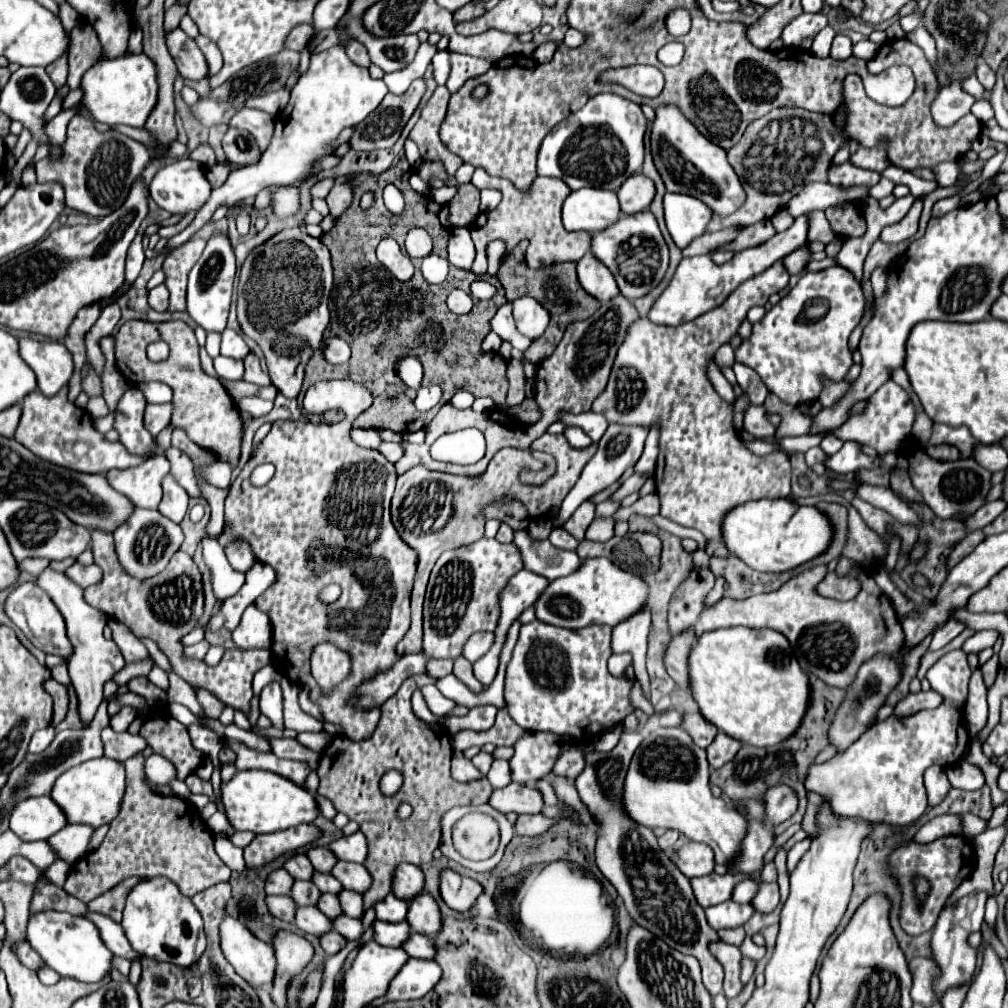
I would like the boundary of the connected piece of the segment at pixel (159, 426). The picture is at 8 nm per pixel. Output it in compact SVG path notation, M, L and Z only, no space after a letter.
M173 403L147 405L147 409L145 409L145 427L149 429L149 433L153 437L157 437L157 433L163 431L169 425L171 413L173 413Z

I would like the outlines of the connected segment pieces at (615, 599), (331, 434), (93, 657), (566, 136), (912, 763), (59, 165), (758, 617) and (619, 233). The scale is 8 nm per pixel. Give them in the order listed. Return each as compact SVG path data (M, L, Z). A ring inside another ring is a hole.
M589 559L567 577L555 579L547 585L539 601L535 603L537 619L565 627L565 629L583 629L587 625L603 623L603 625L619 625L625 617L633 617L647 605L649 599L649 585L637 573L627 573L619 569L615 563L607 559Z
M349 419L335 425L275 421L271 431L257 446L254 456L245 463L237 481L231 485L225 499L225 529L219 535L221 547L227 547L233 541L247 541L255 559L277 571L277 583L253 603L259 611L269 615L273 625L273 667L293 683L309 687L309 699L321 707L323 723L341 727L343 733L355 741L367 739L379 721L377 705L375 709L363 709L359 701L355 701L359 697L357 689L363 681L371 681L379 673L385 673L401 659L395 647L409 629L409 595L415 577L417 553L403 543L389 517L395 479L393 463L389 463L377 449L365 449L351 441ZM262 463L275 465L275 477L265 487L253 487L249 483L249 475ZM331 583L341 587L341 597L327 605L319 599L319 593ZM325 641L349 651L353 661L351 677L331 695L323 695L315 685L315 679L309 675L311 649Z
M45 569L39 579L37 585L47 591L47 595L53 599L53 603L57 605L57 609L61 611L65 623L67 623L67 637L73 645L73 653L67 659L67 667L69 667L69 675L73 681L73 687L79 695L79 715L81 721L87 725L97 707L103 701L103 683L109 681L119 669L125 667L123 655L119 651L119 647L113 641L107 641L103 637L103 627L107 625L107 615L99 609L93 609L91 605L87 605L85 597L83 597L83 589L79 585L75 585L69 577L65 577L65 573L57 573L53 569Z
M601 93L549 131L539 151L537 171L543 177L563 179L573 191L583 187L617 191L627 177L641 171L645 131L647 119L641 105L613 93Z
M963 651L943 655L927 671L927 679L931 689L943 697L943 705L919 711L913 717L889 717L873 725L849 749L821 765L811 765L805 783L807 789L829 797L833 811L839 815L859 815L867 821L891 825L909 825L917 821L928 806L923 785L925 769L959 759L971 741L963 719L967 685L971 679L967 655L963 655Z
M75 115L67 127L67 139L61 145L63 155L53 159L47 155L45 159L37 161L37 181L59 181L65 189L67 207L81 211L91 217L105 217L119 209L127 199L127 193L151 161L149 149L117 131L97 131L91 121L85 117Z
M841 557L837 565L839 575L855 573L857 581L861 581L861 591L851 601L835 601L817 593L817 585L823 581L825 573L827 567L819 565L789 579L777 591L753 595L741 601L723 597L715 605L707 607L705 599L715 585L715 577L711 571L693 569L689 579L675 591L671 599L669 633L671 637L675 637L675 633L683 633L683 629L695 629L695 637L701 637L705 631L735 625L753 629L775 629L791 641L791 647L795 647L795 655L801 661L801 667L807 669L809 675L815 675L833 687L849 687L865 661L879 653L897 655L905 645L905 637L889 597L885 593L879 593L873 577L859 569L855 561Z
M651 211L623 215L615 225L595 233L591 253L609 267L619 285L619 291L627 299L639 299L657 287L669 265L669 249Z

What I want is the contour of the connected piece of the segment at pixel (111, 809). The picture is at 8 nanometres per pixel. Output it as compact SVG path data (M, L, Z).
M99 757L85 761L69 773L63 773L51 791L51 799L67 813L69 823L87 823L93 827L101 827L111 823L119 815L119 803L125 793L125 769L119 761Z

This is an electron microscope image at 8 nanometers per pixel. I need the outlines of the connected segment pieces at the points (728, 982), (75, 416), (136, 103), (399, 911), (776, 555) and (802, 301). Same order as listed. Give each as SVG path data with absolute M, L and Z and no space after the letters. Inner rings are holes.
M723 941L711 943L709 949L711 949L711 955L725 969L723 993L727 995L727 999L731 999L741 991L741 951L735 945L727 945Z
M63 387L55 397L45 397L39 391L29 393L23 399L23 415L15 431L15 439L31 449L31 453L35 453L37 457L83 473L107 473L111 469L135 467L147 461L157 451L157 443L153 443L149 455L135 455L127 451L125 445L107 441L103 433L93 427L91 415L67 399L67 387Z
M145 53L127 55L127 57L123 55L123 57L95 63L83 75L81 89L85 91L85 97L81 103L93 113L97 121L107 123L107 125L123 123L131 127L143 127L159 99L157 69L151 63L151 57L147 57Z
M387 895L383 901L375 905L377 919L387 923L401 923L407 917L407 901L397 899L395 895Z
M759 499L731 509L723 521L723 537L727 549L745 561L751 569L763 573L791 571L815 557L823 555L833 541L833 523L827 513L813 505L797 505L793 499Z
M841 265L823 271L803 273L799 283L753 325L749 341L735 351L739 363L759 373L771 393L789 405L815 401L823 391L823 381L845 381L853 355L847 345L851 331L859 325L865 311L861 283Z

